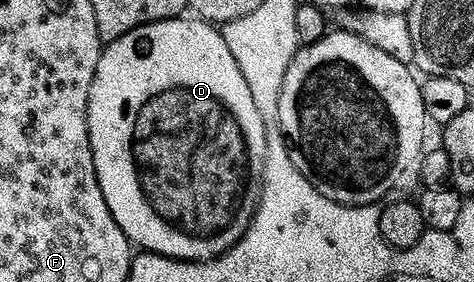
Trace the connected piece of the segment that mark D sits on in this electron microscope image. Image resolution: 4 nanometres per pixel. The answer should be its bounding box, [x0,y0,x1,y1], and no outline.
[87,17,268,263]

